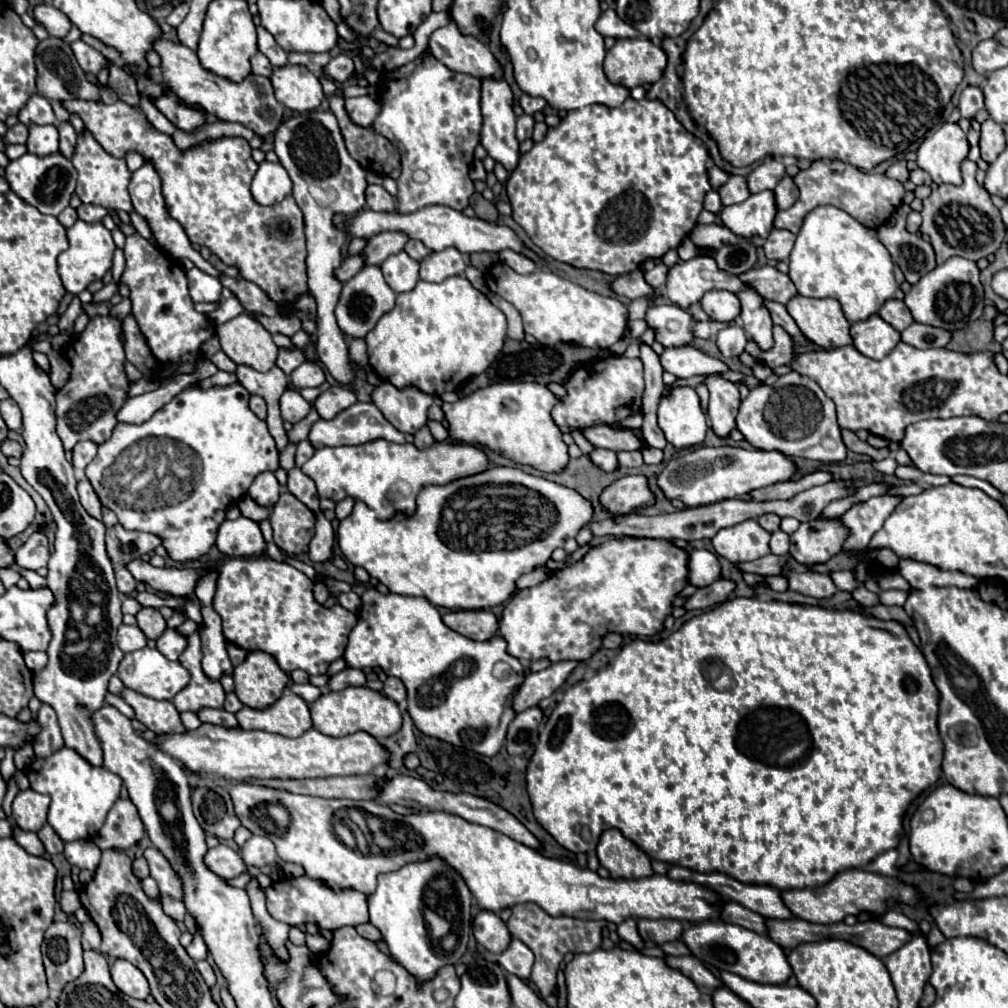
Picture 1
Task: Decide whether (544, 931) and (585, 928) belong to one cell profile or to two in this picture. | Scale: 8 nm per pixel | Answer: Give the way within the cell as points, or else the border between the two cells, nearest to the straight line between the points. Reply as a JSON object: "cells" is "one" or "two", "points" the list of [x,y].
{"cells":"one","points":[[563,935]]}

